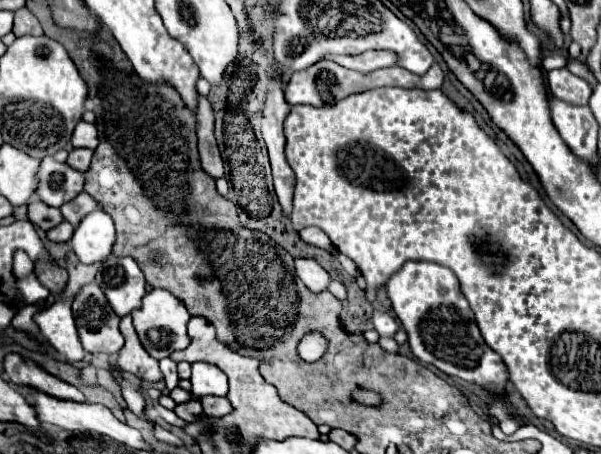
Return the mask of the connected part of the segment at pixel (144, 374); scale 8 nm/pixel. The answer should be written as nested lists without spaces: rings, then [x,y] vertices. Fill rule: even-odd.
[[[130,315],[122,317],[122,321],[120,321],[120,333],[126,337],[126,345],[118,353],[118,367],[122,371],[128,371],[128,373],[140,377],[140,379],[160,381],[162,373],[158,369],[158,361],[152,359],[144,351],[140,339],[138,339],[134,327],[132,327],[132,317]]]

